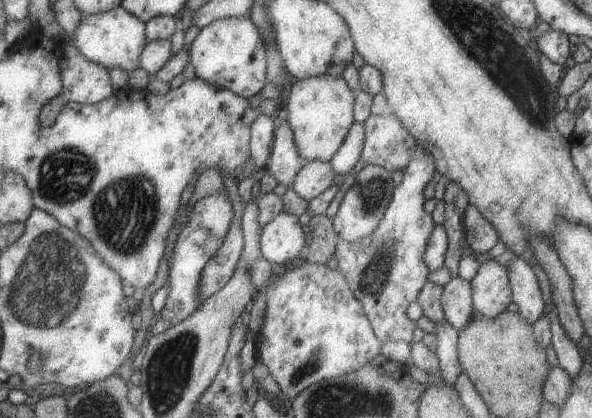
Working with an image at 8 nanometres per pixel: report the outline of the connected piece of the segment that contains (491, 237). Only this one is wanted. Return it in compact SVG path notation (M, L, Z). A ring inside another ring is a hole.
M468 204L465 207L463 226L466 245L476 254L489 251L498 242L498 234L495 229L473 205Z

